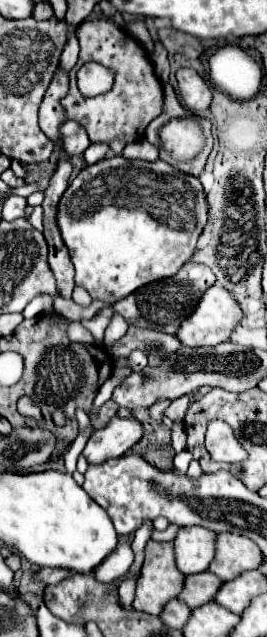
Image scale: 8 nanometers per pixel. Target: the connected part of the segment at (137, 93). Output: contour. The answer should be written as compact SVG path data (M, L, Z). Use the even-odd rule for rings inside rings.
M86 20L80 24L76 36L80 42L80 58L70 70L70 92L62 100L66 118L80 122L86 128L90 142L106 142L114 154L122 154L126 144L144 138L146 126L162 112L162 84L156 78L154 66L144 48L134 38L126 36L114 22ZM86 62L98 62L114 70L112 90L94 98L80 94L76 86L76 70Z

